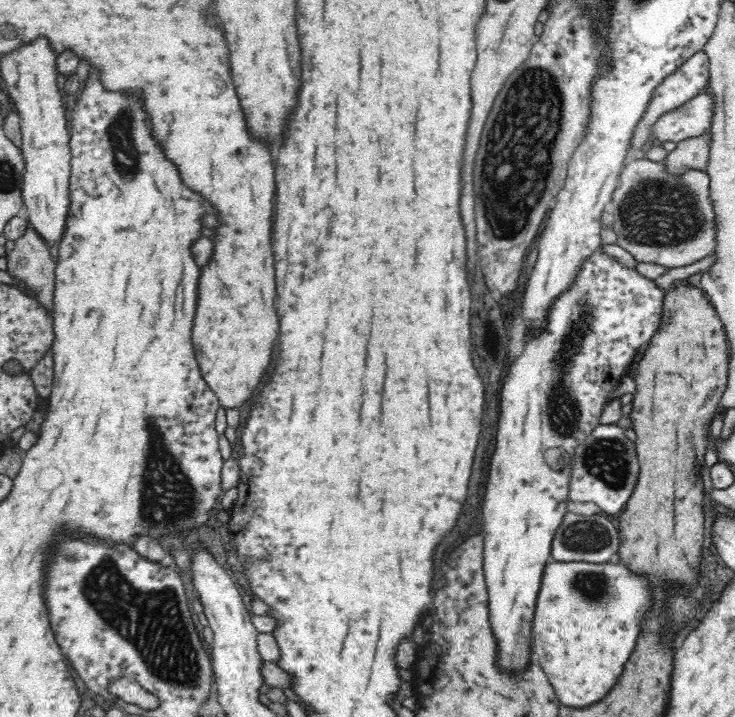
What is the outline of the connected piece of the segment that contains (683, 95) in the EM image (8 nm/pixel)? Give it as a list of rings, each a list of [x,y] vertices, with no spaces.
[[[703,50],[690,56],[680,68],[676,68],[672,74],[668,74],[668,76],[656,86],[656,90],[654,90],[654,94],[652,94],[652,100],[648,102],[646,112],[642,114],[642,118],[638,120],[638,124],[636,124],[636,128],[634,128],[632,138],[630,138],[629,150],[626,151],[627,161],[633,160],[639,156],[640,148],[646,144],[646,140],[650,140],[650,126],[656,122],[658,116],[662,116],[662,114],[674,110],[674,108],[682,106],[686,100],[694,98],[696,94],[707,91],[709,80],[708,56]]]

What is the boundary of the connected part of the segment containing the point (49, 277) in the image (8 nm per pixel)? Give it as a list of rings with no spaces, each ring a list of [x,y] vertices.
[[[29,227],[15,241],[14,249],[7,254],[7,271],[10,276],[24,282],[36,299],[51,316],[54,316],[55,266],[44,239]]]

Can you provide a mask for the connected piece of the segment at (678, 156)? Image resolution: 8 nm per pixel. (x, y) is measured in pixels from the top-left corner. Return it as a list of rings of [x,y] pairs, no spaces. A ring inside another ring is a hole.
[[[711,128],[700,136],[692,136],[676,142],[676,147],[663,160],[664,169],[670,175],[680,176],[686,171],[706,170],[711,145]]]

